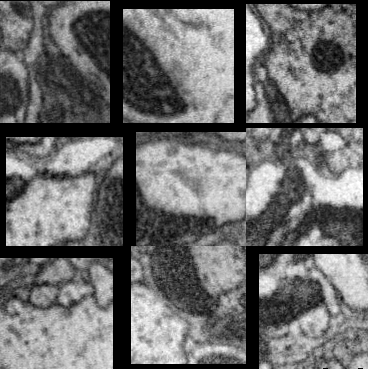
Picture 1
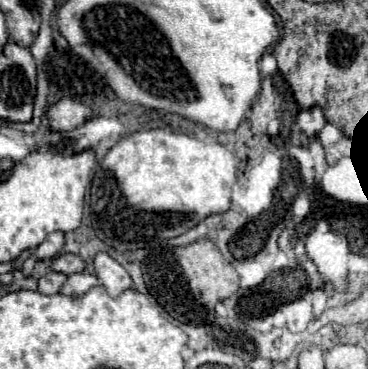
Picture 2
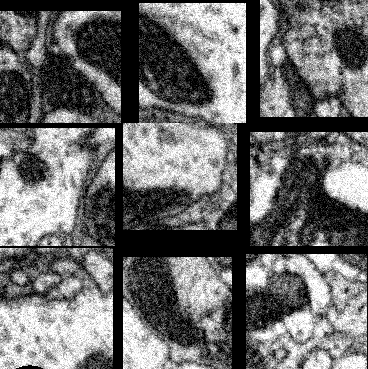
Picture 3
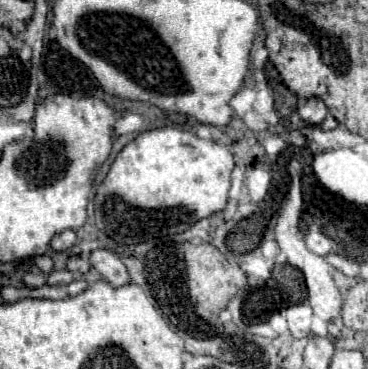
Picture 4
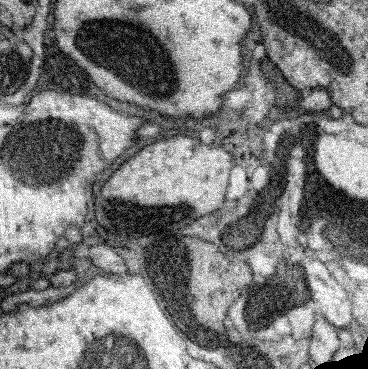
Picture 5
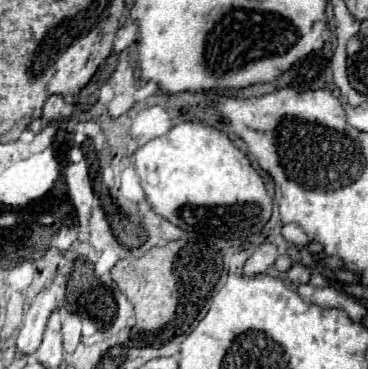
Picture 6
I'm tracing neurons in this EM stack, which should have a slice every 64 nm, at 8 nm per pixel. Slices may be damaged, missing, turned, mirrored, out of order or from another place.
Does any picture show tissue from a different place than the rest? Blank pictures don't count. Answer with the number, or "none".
none

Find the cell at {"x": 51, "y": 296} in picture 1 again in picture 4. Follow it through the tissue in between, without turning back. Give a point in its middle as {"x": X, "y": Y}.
{"x": 57, "y": 278}

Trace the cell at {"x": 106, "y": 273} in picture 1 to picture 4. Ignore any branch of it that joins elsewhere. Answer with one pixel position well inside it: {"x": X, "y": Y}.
{"x": 107, "y": 264}

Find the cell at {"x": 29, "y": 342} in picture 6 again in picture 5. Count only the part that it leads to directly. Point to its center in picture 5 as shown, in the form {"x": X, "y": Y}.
{"x": 330, "y": 297}

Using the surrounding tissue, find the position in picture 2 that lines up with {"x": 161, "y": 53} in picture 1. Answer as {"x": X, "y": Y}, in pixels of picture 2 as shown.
{"x": 173, "y": 38}

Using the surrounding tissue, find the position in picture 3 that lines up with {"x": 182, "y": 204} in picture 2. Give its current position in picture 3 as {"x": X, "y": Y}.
{"x": 177, "y": 185}

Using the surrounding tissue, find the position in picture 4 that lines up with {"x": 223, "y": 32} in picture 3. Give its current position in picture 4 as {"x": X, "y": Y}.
{"x": 208, "y": 29}

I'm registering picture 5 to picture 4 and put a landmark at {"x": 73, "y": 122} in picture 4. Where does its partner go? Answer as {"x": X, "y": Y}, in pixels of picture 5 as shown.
{"x": 73, "y": 119}

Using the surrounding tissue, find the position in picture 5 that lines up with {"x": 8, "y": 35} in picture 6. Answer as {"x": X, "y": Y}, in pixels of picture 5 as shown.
{"x": 365, "y": 30}

